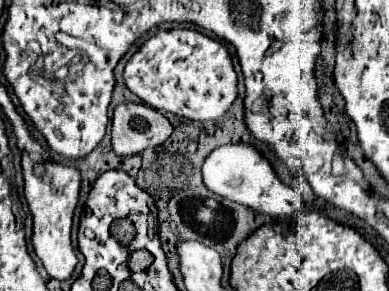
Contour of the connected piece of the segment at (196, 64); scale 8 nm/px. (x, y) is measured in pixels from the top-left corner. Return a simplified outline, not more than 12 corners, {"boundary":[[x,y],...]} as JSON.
{"boundary":[[156,31],[126,89],[152,109],[218,119],[236,99],[226,47]]}

